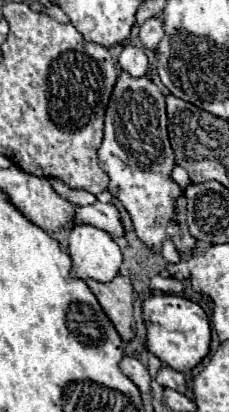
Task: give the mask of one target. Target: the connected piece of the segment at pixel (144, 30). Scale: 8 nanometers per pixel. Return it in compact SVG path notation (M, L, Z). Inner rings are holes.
M156 16L156 18L150 18L146 20L142 26L140 26L140 42L144 48L148 50L156 50L158 48L158 42L164 38L164 28L162 28L162 20Z

